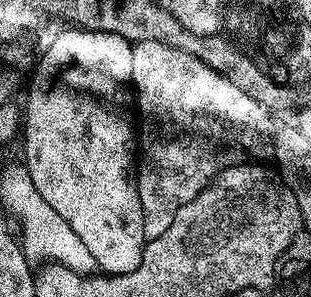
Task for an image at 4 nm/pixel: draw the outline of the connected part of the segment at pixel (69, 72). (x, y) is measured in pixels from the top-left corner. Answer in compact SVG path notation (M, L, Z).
M71 26L68 29L68 32L61 33L44 50L43 57L40 60L38 57L37 63L30 73L32 76L31 89L27 92L27 117L23 120L23 152L27 155L25 167L29 178L33 178L33 186L37 186L37 194L41 194L41 198L45 198L45 202L49 202L49 206L53 206L53 210L57 210L57 214L61 214L61 218L65 218L65 222L69 222L69 226L73 226L73 234L77 234L77 238L81 238L81 242L85 242L85 250L89 250L92 261L97 265L97 268L99 264L98 271L108 276L129 274L133 270L137 270L137 266L141 266L143 261L145 222L141 210L141 198L133 175L137 168L137 132L133 127L132 113L131 116L127 113L126 102L115 99L122 94L123 87L128 87L131 84L131 75L133 74L132 41L121 38L115 32L106 30L89 32L78 26Z

